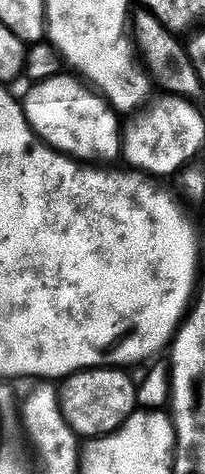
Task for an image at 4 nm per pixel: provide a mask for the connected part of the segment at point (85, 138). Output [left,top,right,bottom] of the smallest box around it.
[24,75,122,163]

